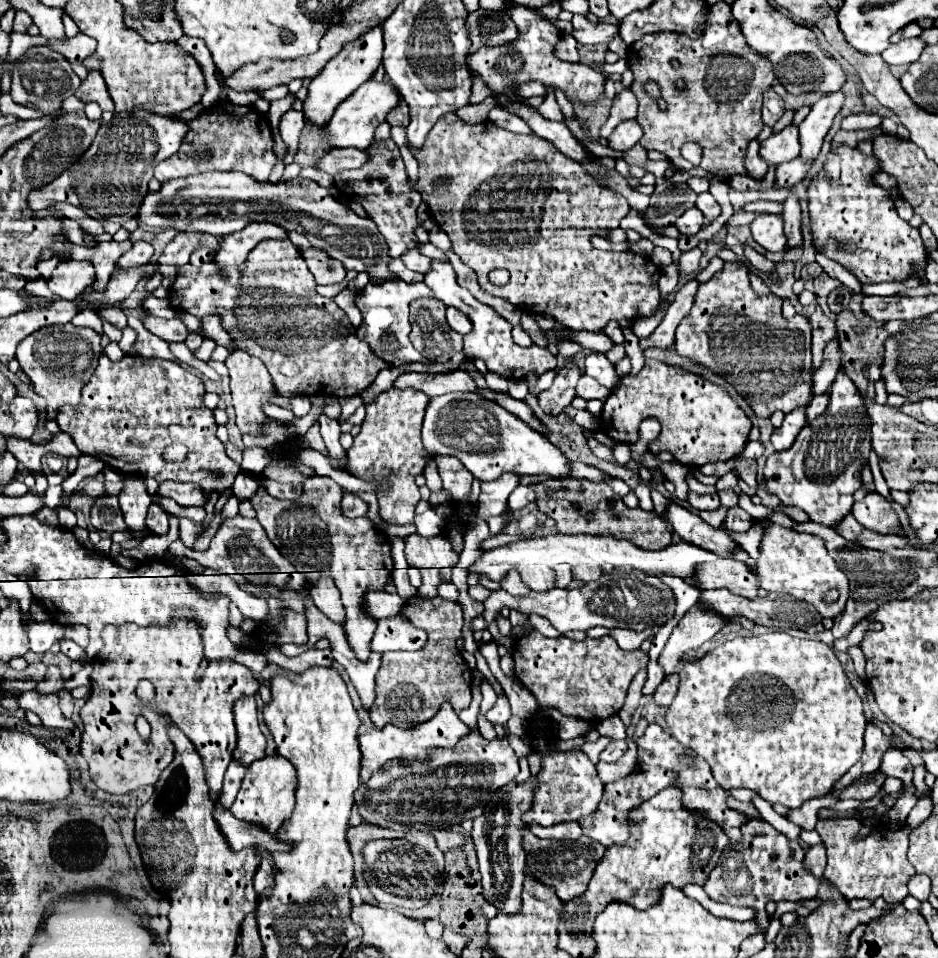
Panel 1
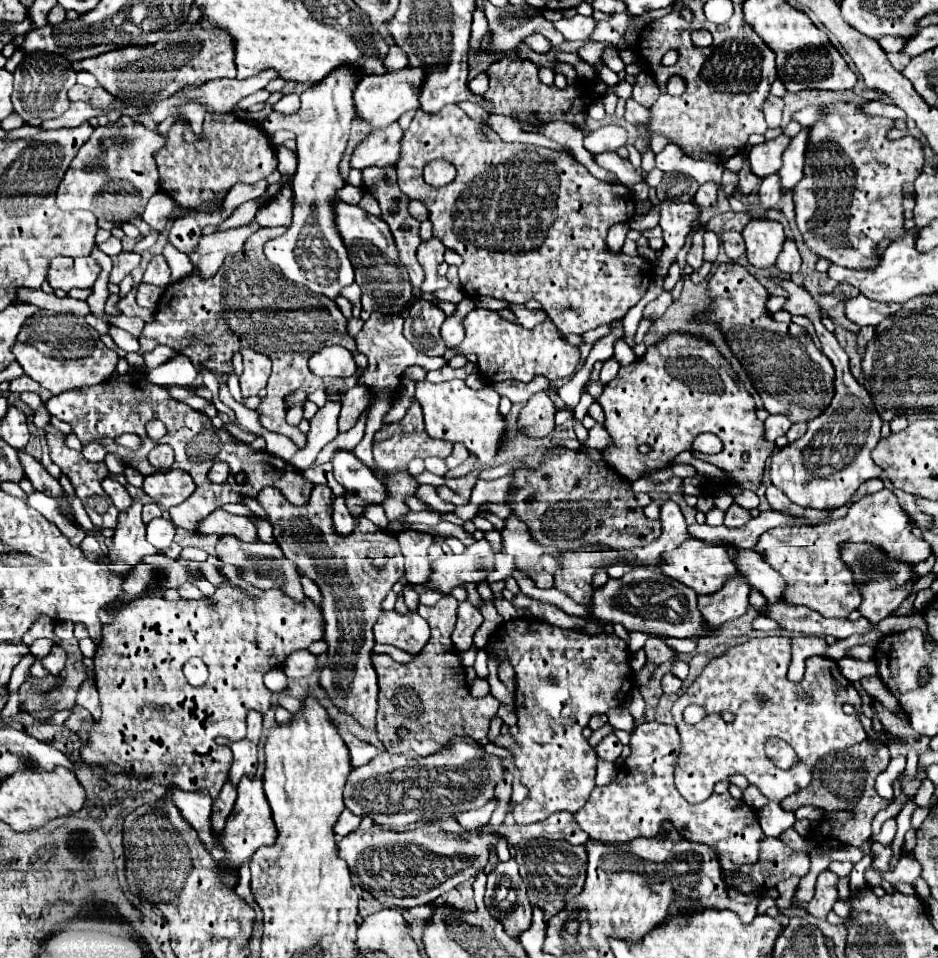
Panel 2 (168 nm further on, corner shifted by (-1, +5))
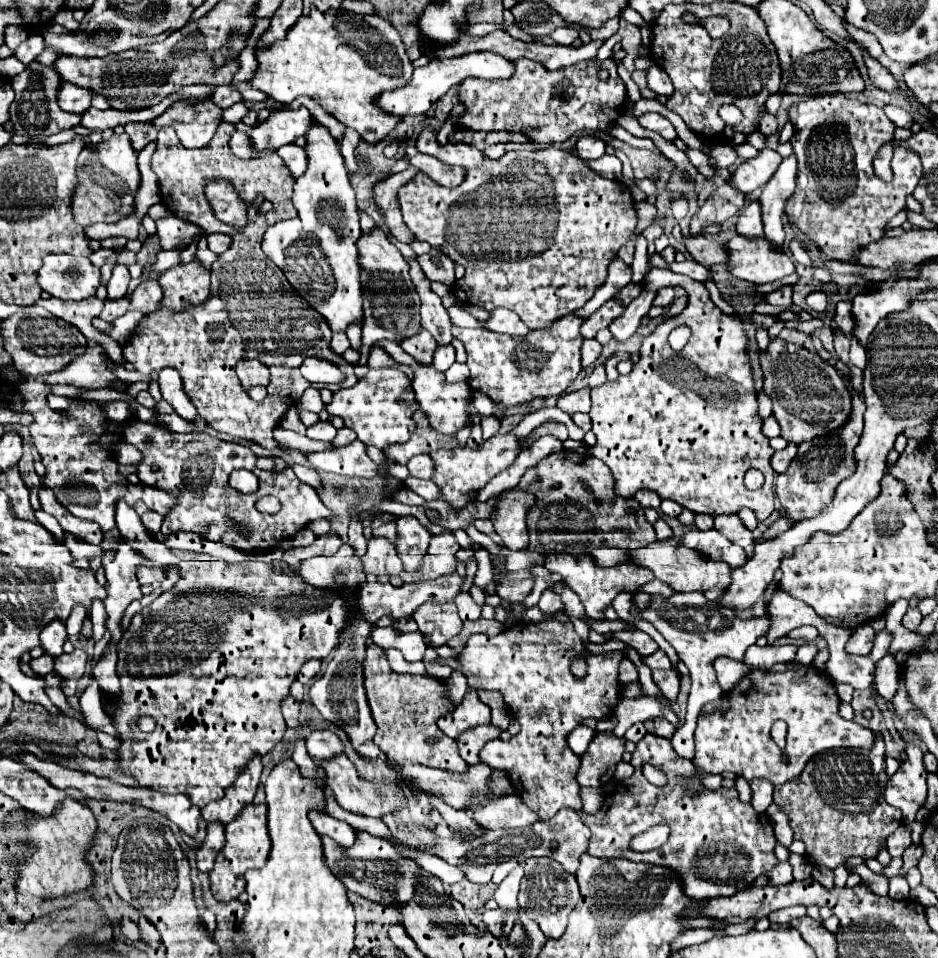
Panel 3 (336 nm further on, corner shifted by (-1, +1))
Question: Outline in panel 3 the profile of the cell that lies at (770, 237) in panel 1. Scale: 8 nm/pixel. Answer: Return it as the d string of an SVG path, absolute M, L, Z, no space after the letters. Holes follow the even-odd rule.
M733 235L729 241L729 271L733 277L757 285L777 281L795 271L785 251L773 251L765 241L751 241L745 235Z

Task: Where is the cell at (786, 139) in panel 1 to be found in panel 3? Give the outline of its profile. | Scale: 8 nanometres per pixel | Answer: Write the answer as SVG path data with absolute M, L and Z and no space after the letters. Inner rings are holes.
M761 149L757 157L743 161L737 171L731 175L731 183L741 193L751 193L757 187L765 187L765 183L773 177L783 157L773 149Z

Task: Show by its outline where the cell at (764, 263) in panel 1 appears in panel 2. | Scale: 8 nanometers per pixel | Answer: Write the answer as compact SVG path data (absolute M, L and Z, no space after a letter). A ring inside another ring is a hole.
M779 279L775 283L779 283L783 289L789 291L789 299L785 301L783 311L789 311L791 315L801 313L813 321L815 331L821 341L821 351L825 355L829 355L829 361L835 367L837 379L835 379L835 397L831 401L831 407L827 407L827 411L823 415L819 415L817 419L813 419L807 425L807 433L799 441L779 449L771 457L771 481L793 503L797 503L801 507L835 509L835 507L845 505L851 499L851 495L859 489L861 483L865 483L873 477L885 479L885 473L881 473L879 467L871 459L871 451L875 449L875 445L881 439L879 431L881 431L883 423L881 423L881 419L873 407L873 399L867 391L863 391L861 397L849 395L843 391L843 389L865 389L865 387L855 381L855 377L849 371L847 353L841 349L841 345L833 337L833 333L829 333L823 327L817 301L803 287L799 287L797 283L793 283L789 279Z

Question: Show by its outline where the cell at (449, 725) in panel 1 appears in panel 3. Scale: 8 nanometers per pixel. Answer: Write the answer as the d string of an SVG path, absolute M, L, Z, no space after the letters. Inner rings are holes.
M315 729L307 737L307 751L315 761L323 761L345 753L345 747L343 747L343 741L333 731Z

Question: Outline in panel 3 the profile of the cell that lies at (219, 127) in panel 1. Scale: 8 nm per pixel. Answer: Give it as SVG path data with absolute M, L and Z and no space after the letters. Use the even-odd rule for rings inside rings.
M221 123L215 137L211 139L211 143L203 149L183 147L179 143L175 131L171 131L171 127L167 127L167 129L161 129L161 133L159 133L159 145L157 145L157 151L153 153L151 169L155 171L155 175L159 179L161 201L169 207L169 211L173 211L183 221L195 223L203 231L209 231L209 233L231 233L233 231L229 225L223 225L213 215L213 207L209 207L209 201L205 199L205 193L203 193L205 183L211 183L213 179L229 179L233 183L235 191L241 193L241 199L247 203L247 209L255 209L253 205L249 205L255 195L263 195L267 201L273 201L275 209L293 209L291 191L281 191L281 189L291 185L291 179L293 179L294 185L295 178L283 165L281 157L277 153L257 158L255 161L243 161L243 159L235 157L229 147L229 135L233 135L233 131L235 131L233 123ZM285 173L287 173L287 177L285 177ZM262 187L265 188L265 191L262 191ZM181 201L185 201L185 203L181 203Z

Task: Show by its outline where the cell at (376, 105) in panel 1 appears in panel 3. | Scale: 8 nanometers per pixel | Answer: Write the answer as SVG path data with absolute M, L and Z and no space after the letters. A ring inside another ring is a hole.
M469 53L463 57L453 59L433 59L429 65L415 69L411 81L405 87L397 87L393 91L381 93L375 103L389 115L405 117L405 115L423 115L427 113L433 103L447 93L447 89L455 83L461 83L467 77L481 77L481 79L507 79L513 75L513 61L507 61L495 53Z

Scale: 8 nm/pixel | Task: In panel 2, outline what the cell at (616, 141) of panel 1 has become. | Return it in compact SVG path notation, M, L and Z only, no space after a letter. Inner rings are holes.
M605 125L585 137L585 149L593 155L605 151L617 151L621 145L627 143L627 131L619 125Z

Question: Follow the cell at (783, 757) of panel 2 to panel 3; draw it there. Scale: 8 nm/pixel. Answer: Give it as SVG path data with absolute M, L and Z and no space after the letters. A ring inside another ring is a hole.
M877 733L875 745L871 749L837 749L819 753L805 765L797 779L775 789L775 803L781 811L787 813L795 839L801 839L805 843L805 857L809 863L835 869L843 865L847 857L859 855L867 859L877 855L879 845L885 843L885 837L901 825L901 811L897 807L891 807L883 797L887 779L885 739L881 733Z

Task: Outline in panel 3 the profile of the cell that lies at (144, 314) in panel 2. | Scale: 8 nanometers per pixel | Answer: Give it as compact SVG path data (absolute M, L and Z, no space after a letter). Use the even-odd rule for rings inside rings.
M129 297L127 299L105 299L105 307L103 307L103 311L101 311L101 319L105 319L105 321L115 321L117 317L121 317L121 315L125 315L125 311L129 311L129 305L131 305L131 301L129 301Z

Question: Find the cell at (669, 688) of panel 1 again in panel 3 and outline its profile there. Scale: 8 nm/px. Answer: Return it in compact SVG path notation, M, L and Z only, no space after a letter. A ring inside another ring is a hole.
M675 669L653 671L653 679L669 701L675 701L679 695L679 673Z

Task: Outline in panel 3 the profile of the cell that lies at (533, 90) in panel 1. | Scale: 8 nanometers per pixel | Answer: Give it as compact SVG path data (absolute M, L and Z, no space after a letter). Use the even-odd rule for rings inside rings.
M517 59L515 67L517 71L509 79L465 79L461 83L459 99L467 105L467 113L459 119L463 129L511 131L523 133L537 143L557 143L571 135L607 129L623 113L625 83L617 75L613 59L605 63L581 61L553 73L531 59ZM601 69L609 71L605 81L599 79Z

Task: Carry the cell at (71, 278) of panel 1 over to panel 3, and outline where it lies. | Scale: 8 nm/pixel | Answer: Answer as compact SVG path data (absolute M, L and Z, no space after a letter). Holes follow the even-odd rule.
M47 255L37 273L43 291L73 301L93 297L99 279L101 271L89 259L77 259L73 255Z

